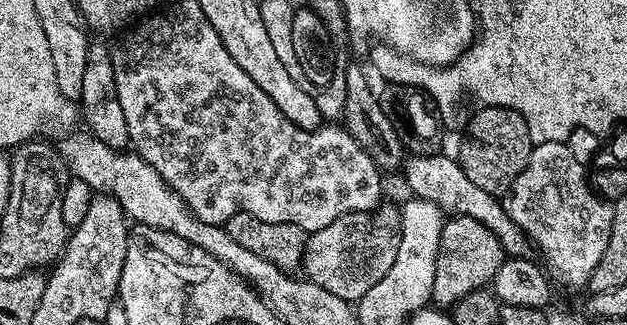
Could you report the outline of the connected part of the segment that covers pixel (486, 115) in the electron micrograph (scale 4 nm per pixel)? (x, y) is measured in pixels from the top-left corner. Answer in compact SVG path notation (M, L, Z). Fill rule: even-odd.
M499 105L478 107L466 125L466 142L462 145L460 164L465 175L481 190L495 195L509 194L510 186L528 167L534 140L528 135L528 123L520 111L505 109Z

